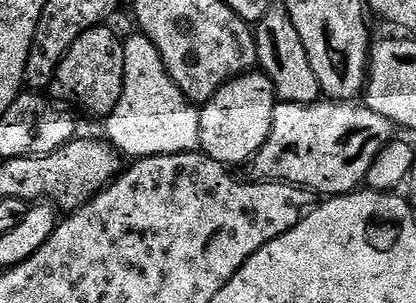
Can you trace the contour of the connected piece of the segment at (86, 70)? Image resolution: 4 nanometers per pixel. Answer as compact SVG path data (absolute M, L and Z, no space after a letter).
M111 26L85 30L59 63L58 87L63 87L89 115L106 118L121 98L125 60L124 41Z

